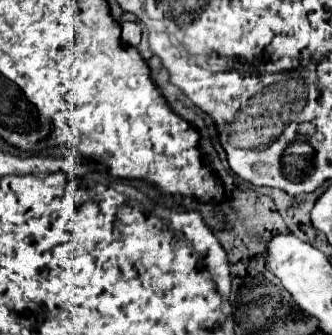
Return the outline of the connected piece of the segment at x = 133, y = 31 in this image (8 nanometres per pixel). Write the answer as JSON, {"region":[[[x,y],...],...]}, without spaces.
{"region":[[[126,21],[126,23],[120,23],[120,27],[122,27],[122,35],[120,35],[122,45],[124,45],[124,47],[138,47],[138,43],[140,43],[140,33],[142,33],[140,25]]]}

